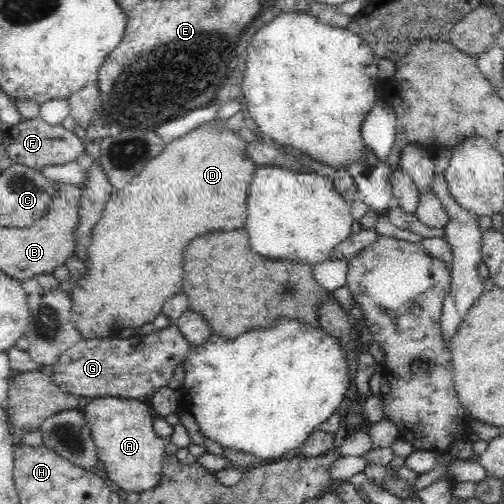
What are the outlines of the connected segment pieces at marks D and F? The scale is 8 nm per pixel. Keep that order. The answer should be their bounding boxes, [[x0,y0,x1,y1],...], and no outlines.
[[69,117,259,339],[2,116,85,171]]

